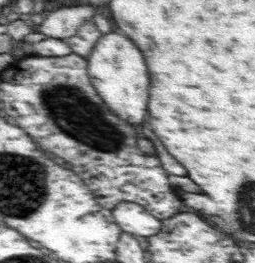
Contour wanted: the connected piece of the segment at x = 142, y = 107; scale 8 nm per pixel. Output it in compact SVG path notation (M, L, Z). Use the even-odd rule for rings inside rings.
M109 32L97 40L91 54L86 56L86 61L91 84L107 103L107 107L120 120L133 126L141 124L147 114L149 100L149 72L141 50L127 36Z

